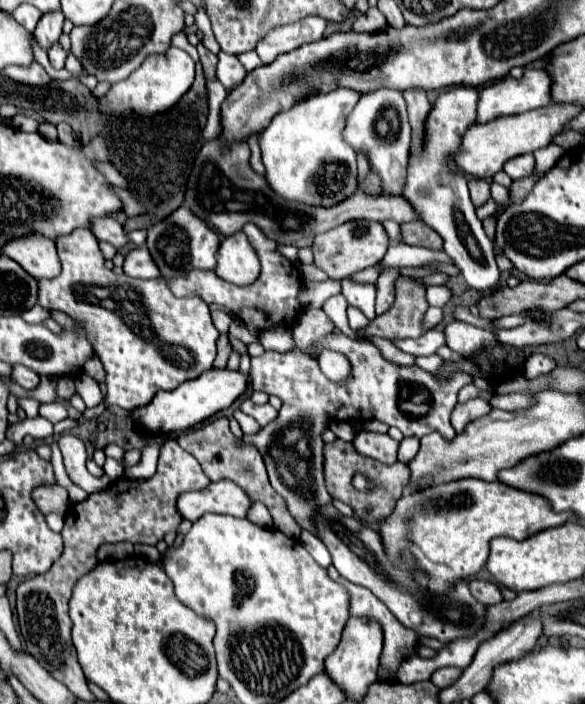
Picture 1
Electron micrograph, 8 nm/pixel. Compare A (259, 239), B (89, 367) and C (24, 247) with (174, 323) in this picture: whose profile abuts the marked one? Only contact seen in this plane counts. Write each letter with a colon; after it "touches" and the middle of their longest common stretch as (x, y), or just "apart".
A: touches (186, 296)
B: touches (102, 365)
C: touches (60, 264)

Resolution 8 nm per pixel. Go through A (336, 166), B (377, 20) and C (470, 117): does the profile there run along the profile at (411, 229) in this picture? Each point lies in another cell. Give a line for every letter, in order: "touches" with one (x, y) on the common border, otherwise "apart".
A: apart
B: apart
C: touches (434, 231)

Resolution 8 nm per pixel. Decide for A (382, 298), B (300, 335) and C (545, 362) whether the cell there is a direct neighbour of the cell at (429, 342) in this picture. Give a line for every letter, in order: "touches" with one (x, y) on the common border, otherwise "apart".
A: apart
B: apart
C: apart

